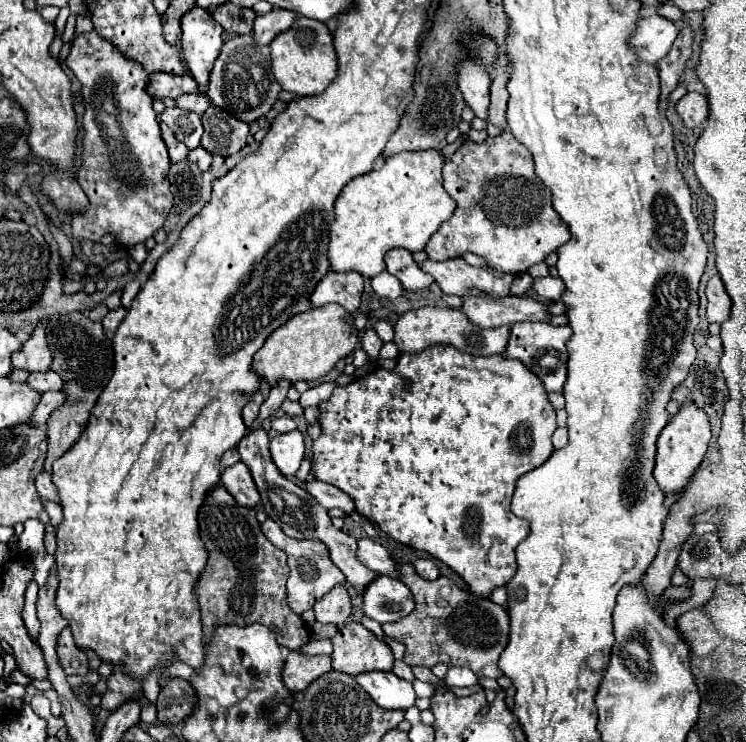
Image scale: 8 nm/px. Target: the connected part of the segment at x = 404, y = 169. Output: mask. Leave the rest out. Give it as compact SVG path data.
M438 150L428 152L400 152L386 158L380 170L372 170L360 178L354 178L344 186L340 198L336 198L334 222L330 226L328 260L332 272L358 272L364 278L374 278L384 272L384 254L392 248L406 248L410 252L424 250L430 236L454 214L454 200L442 188L442 164L444 156Z

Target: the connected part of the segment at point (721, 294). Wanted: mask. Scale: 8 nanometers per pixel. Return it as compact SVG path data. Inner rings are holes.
M718 274L708 280L706 298L708 298L708 308L706 308L708 322L722 324L724 320L728 320L728 316L730 316L730 296L728 296Z

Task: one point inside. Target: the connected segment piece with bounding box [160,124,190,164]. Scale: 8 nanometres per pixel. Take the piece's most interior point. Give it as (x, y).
(177, 150)

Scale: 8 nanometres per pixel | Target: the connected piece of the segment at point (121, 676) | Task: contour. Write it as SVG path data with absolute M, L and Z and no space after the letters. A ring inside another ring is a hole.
M112 670L108 678L108 690L102 696L104 710L116 710L128 698L138 698L142 694L142 684L134 678L128 678L122 670Z

